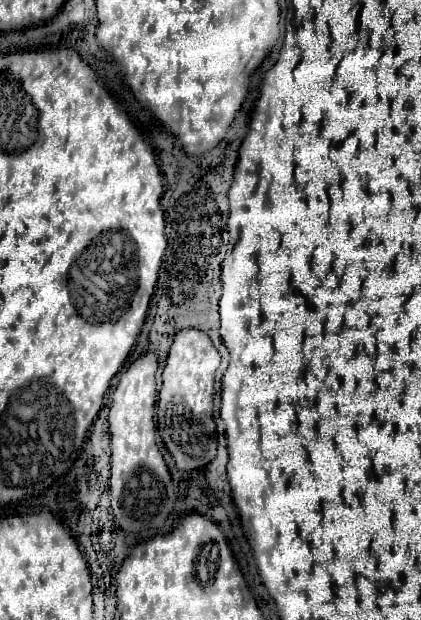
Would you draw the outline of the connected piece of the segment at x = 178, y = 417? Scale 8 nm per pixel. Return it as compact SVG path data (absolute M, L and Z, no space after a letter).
M188 328L174 336L168 360L162 372L162 388L158 394L158 430L174 456L176 466L190 466L190 470L204 468L216 458L216 424L212 420L214 376L220 366L220 354L208 334Z

